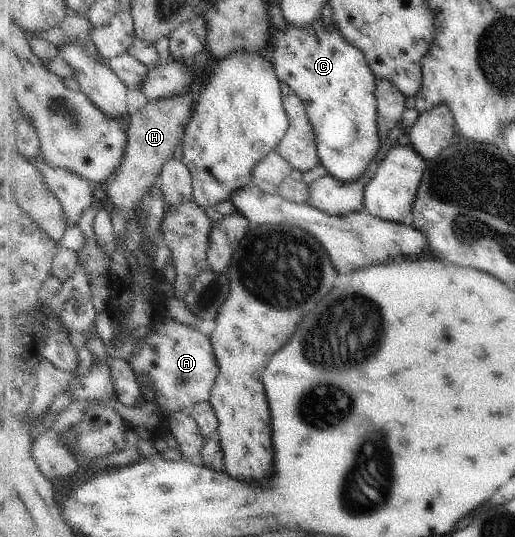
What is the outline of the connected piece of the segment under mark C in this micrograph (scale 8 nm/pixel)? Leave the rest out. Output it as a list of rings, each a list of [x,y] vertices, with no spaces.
[[[319,20],[313,26],[293,26],[287,23],[287,28],[276,30],[270,56],[282,81],[290,85],[303,97],[303,102],[306,102],[315,134],[318,134],[322,164],[329,173],[345,182],[355,182],[361,176],[365,176],[382,146],[379,130],[378,79],[366,51],[355,42],[351,42],[335,22],[326,26],[323,20]]]

